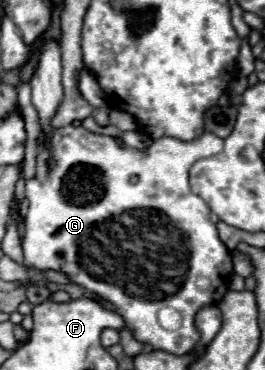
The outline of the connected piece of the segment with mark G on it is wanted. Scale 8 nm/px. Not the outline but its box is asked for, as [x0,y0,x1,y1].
[22,126,232,354]

